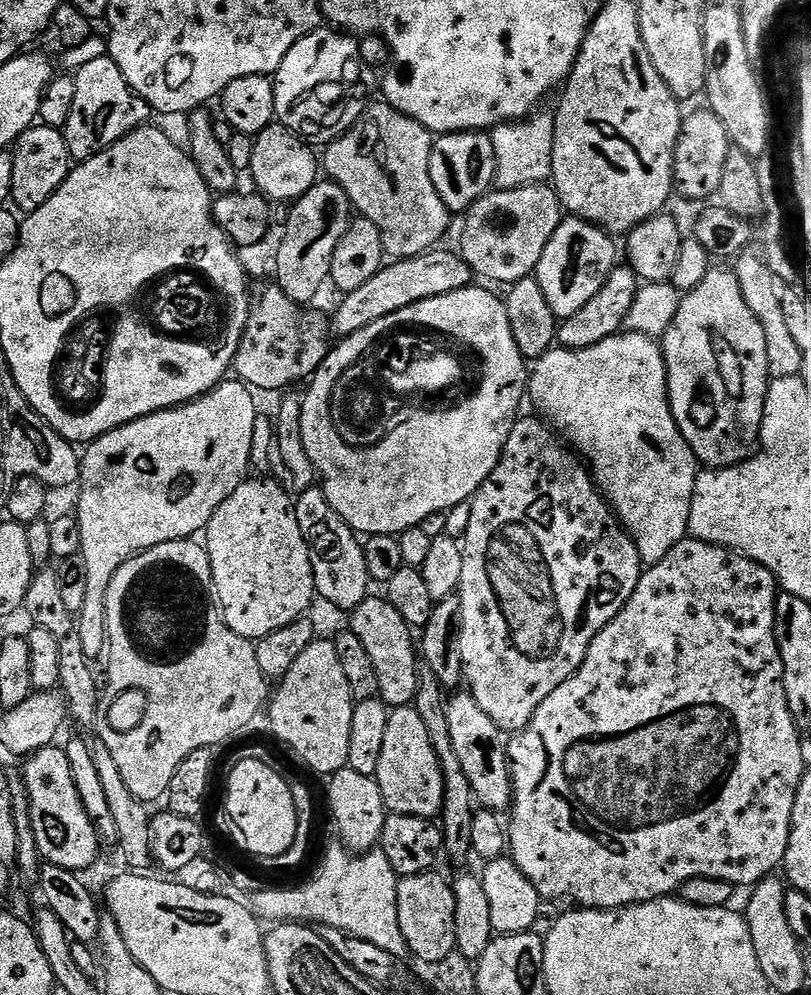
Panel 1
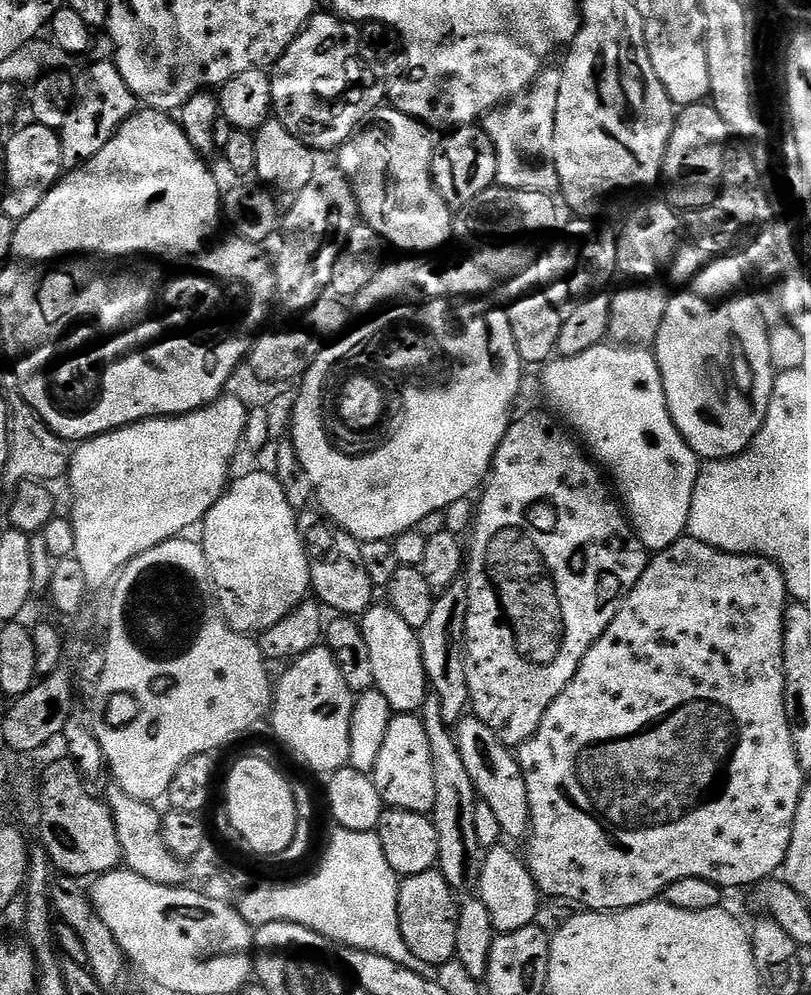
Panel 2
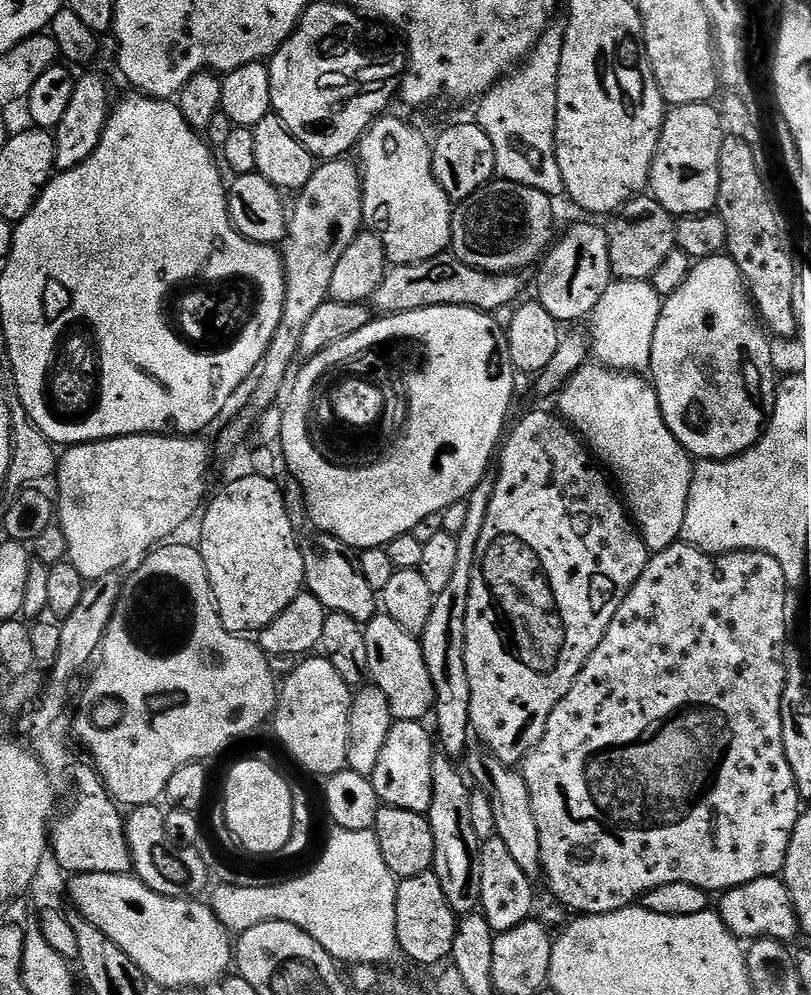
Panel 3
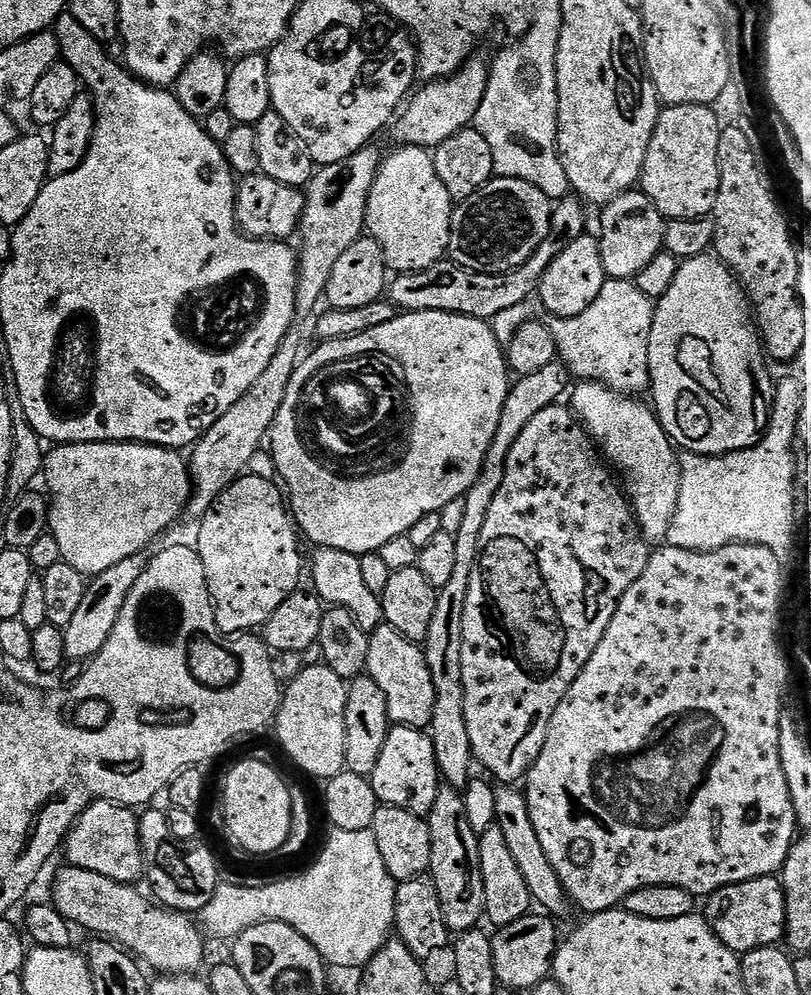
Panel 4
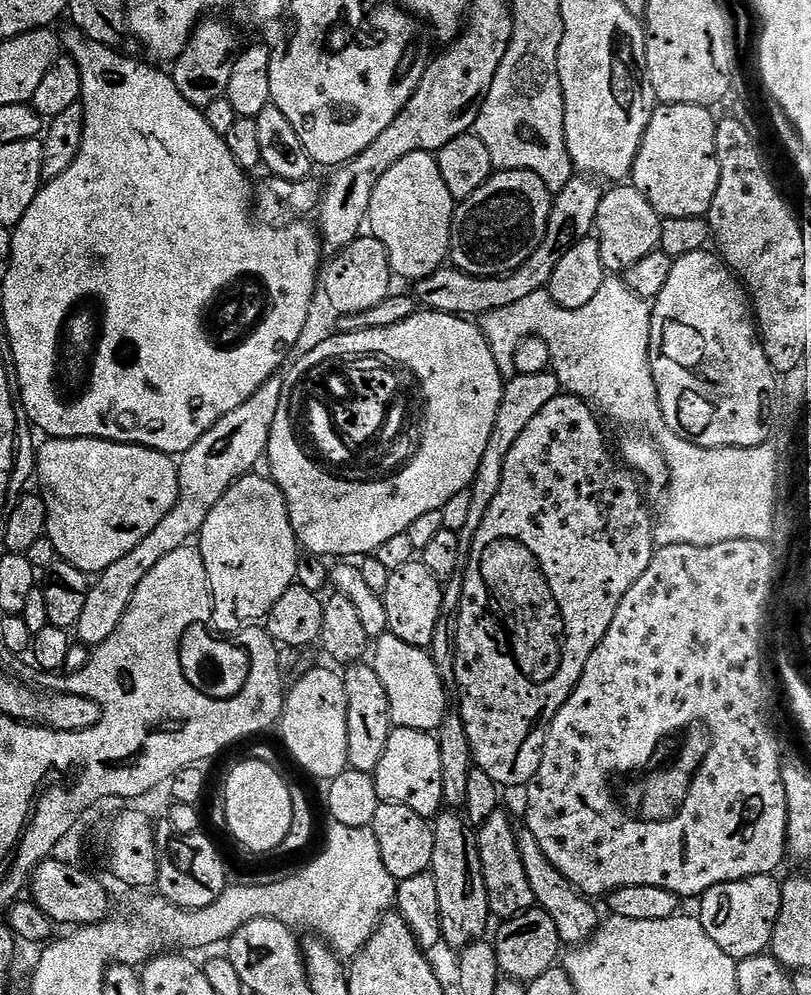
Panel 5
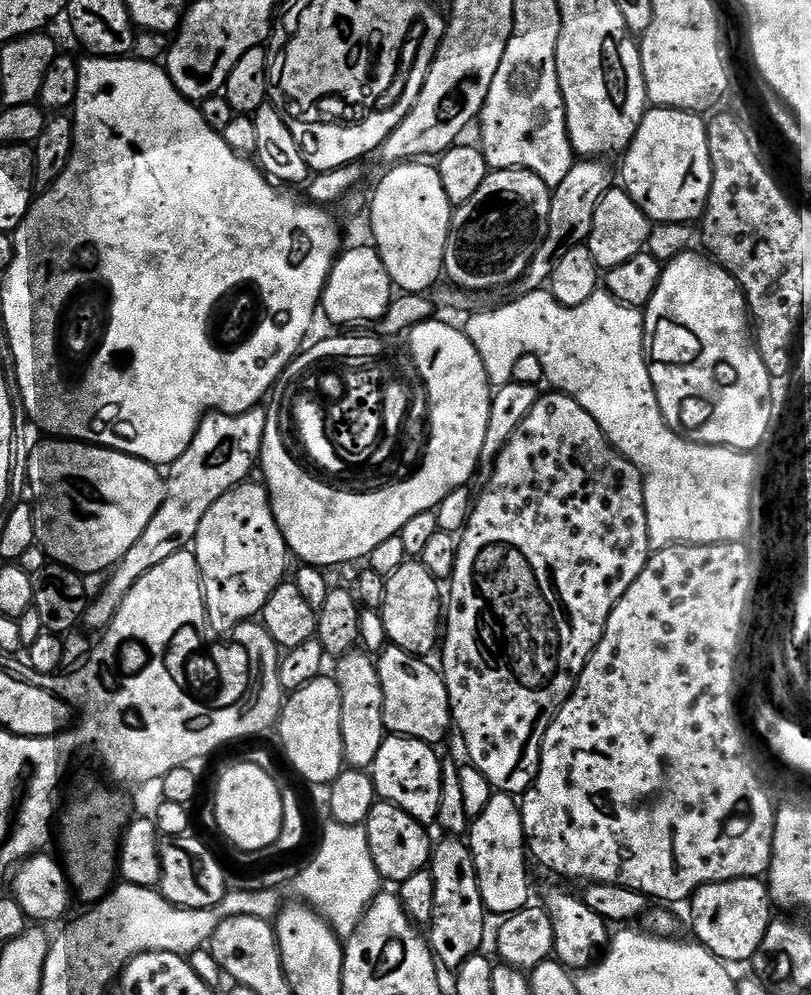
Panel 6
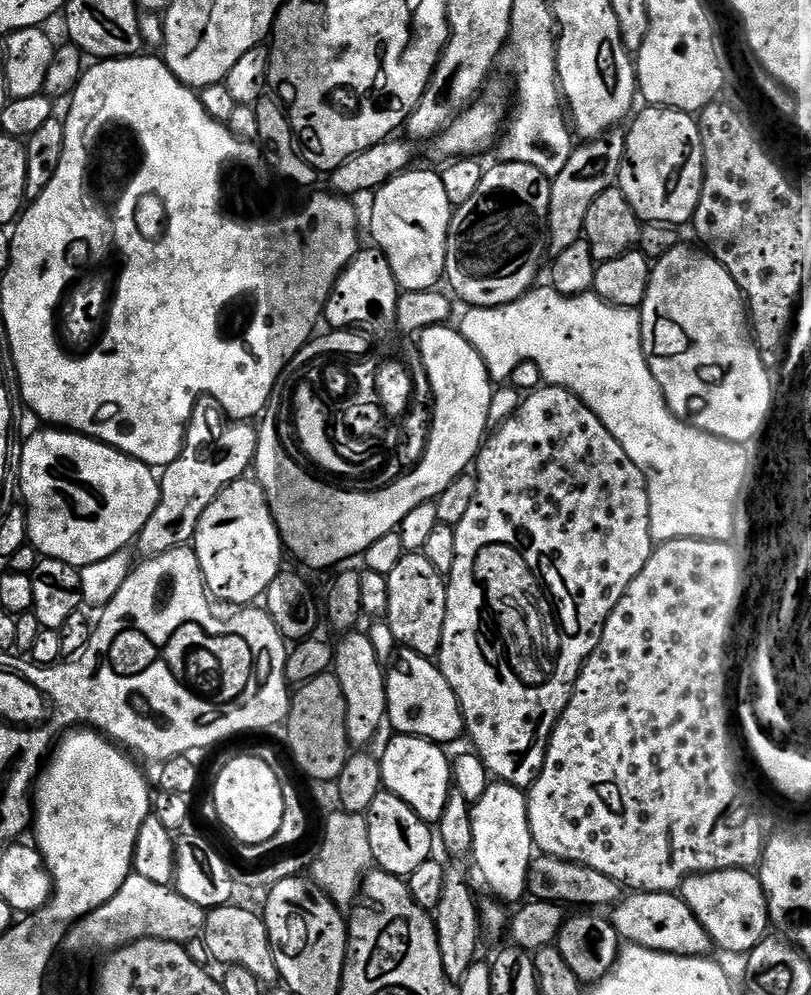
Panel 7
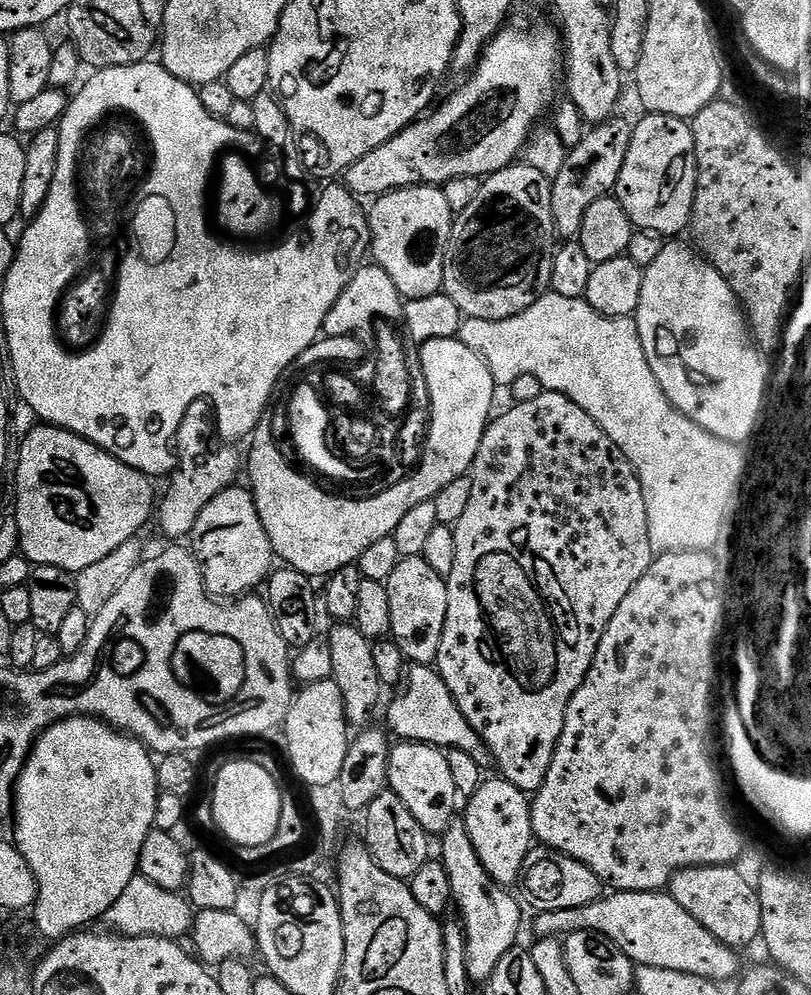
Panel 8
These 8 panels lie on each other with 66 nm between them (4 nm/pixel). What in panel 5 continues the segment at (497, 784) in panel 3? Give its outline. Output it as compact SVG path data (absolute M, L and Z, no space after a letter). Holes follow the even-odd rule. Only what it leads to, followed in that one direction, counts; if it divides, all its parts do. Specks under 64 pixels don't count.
M527 826L521 827L516 834L518 842L518 854L522 854L522 870L526 870L526 882L530 882L530 890L534 894L536 904L546 914L550 914L550 918L554 918L554 926L556 927L556 935L561 941L564 940L568 946L579 946L587 944L592 938L593 932L600 927L602 916L596 913L596 908L589 897L583 895L569 882L554 866L554 862L550 862L550 858L546 858L546 854L542 854L542 846L538 846L538 838L534 838L534 834L530 834Z

